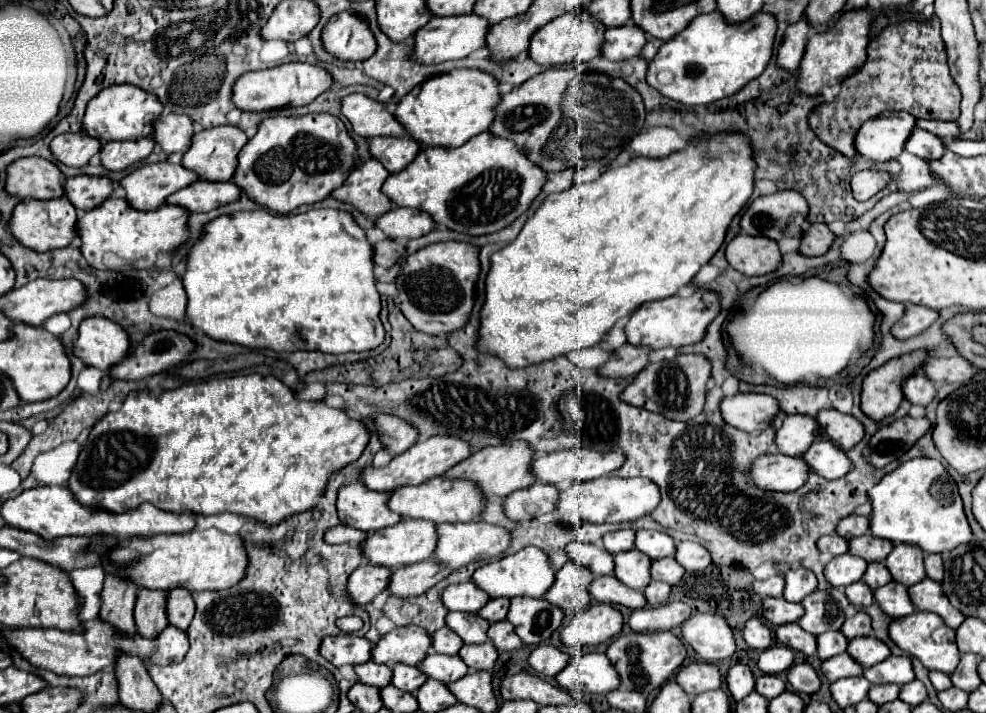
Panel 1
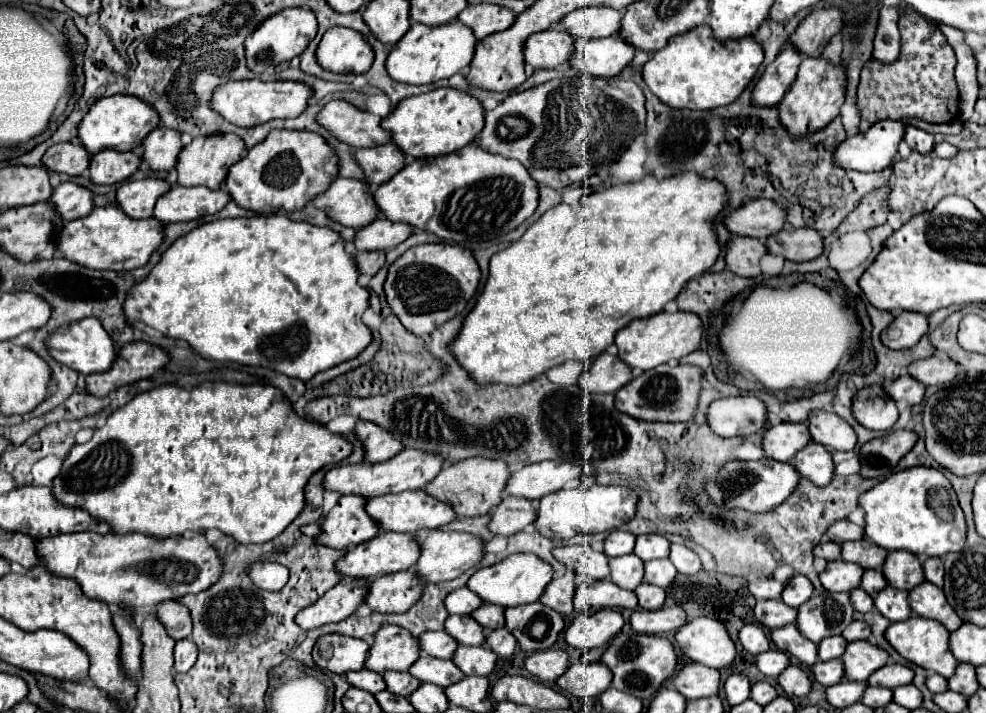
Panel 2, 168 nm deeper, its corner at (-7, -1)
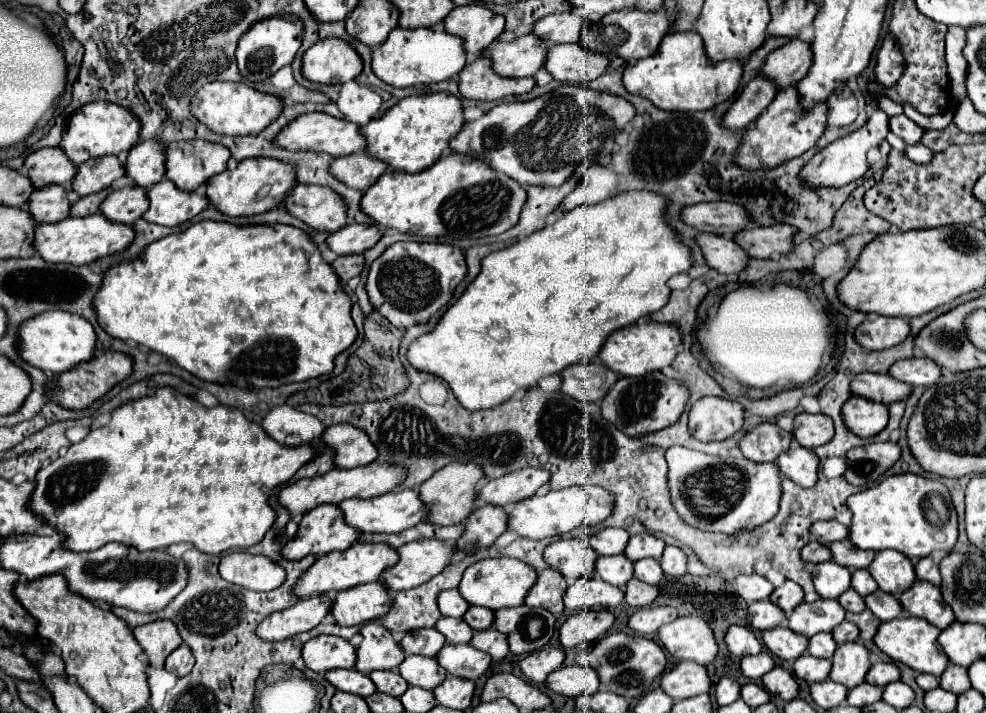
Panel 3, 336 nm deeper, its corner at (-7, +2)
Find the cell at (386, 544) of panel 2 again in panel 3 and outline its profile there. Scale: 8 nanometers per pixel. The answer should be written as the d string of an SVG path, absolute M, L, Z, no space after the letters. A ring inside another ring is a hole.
M356 542L344 552L330 552L326 556L316 558L316 562L298 578L294 586L294 594L298 598L310 598L316 594L330 594L334 590L338 592L338 590L360 586L360 584L376 582L380 580L380 572L384 572L384 568L392 564L392 560L396 560L394 548L384 548L384 544L358 544Z

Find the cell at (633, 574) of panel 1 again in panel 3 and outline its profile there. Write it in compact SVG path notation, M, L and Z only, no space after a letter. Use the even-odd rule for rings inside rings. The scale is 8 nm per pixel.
M616 554L616 556L600 556L596 560L594 566L594 574L600 576L602 580L606 580L612 586L624 588L624 584L634 576L632 572L634 562L630 562L624 554Z

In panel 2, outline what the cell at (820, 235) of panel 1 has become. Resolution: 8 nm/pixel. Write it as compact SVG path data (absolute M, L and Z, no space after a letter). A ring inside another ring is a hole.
M802 227L794 231L780 231L772 235L766 243L768 253L772 255L782 255L788 261L810 261L816 259L818 255L824 253L824 239L816 229Z

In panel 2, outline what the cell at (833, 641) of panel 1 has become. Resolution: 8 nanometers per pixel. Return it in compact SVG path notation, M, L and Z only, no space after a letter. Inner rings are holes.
M834 635L834 637L822 639L822 643L818 645L818 657L822 661L830 661L830 659L842 657L842 653L846 651L846 645L848 645L848 641L842 635Z

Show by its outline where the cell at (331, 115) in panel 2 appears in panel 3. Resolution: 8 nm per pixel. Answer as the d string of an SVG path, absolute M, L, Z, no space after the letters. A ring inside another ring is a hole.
M312 112L312 114L302 114L296 120L292 120L288 126L284 126L276 140L272 140L276 146L292 152L324 152L334 158L338 156L348 156L348 154L358 154L364 152L364 136L360 136L360 126L348 124L346 120L332 118L328 114Z

